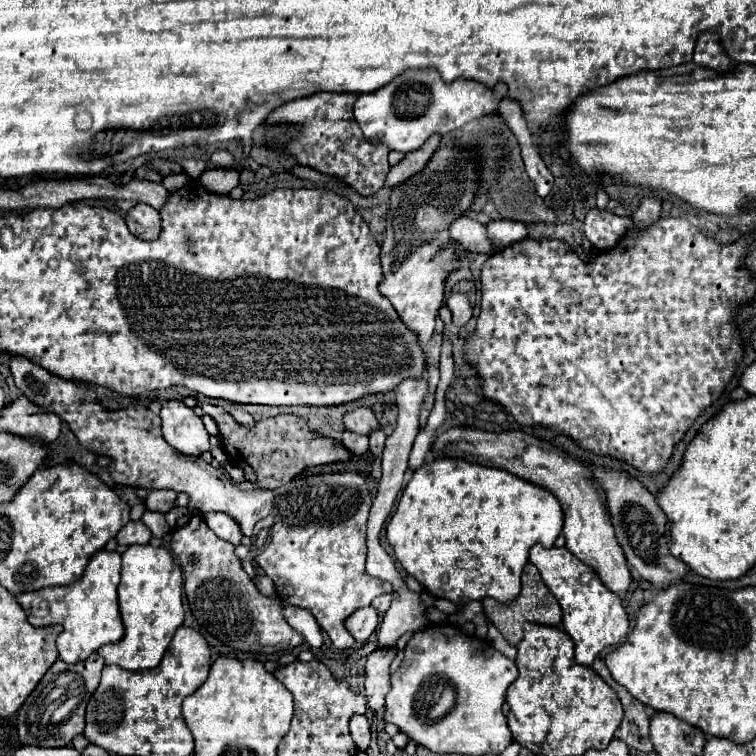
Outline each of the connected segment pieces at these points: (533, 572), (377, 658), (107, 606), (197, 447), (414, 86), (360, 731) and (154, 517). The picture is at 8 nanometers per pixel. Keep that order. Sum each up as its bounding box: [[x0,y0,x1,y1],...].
[[483,564,561,646],[365,648,397,710],[17,550,123,664],[161,400,209,456],[355,70,499,154],[349,716,371,752],[142,510,171,538]]

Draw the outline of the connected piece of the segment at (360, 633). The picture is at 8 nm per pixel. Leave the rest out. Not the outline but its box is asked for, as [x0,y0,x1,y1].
[347,606,379,642]

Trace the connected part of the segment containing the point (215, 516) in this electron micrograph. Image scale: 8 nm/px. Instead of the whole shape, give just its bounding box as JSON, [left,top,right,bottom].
[205,512,241,546]

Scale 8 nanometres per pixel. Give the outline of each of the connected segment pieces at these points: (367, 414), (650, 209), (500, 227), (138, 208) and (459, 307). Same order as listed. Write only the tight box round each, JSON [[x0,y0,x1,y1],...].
[[345,408,381,434],[633,198,662,226],[487,220,527,250],[127,202,161,240],[447,294,473,326]]

